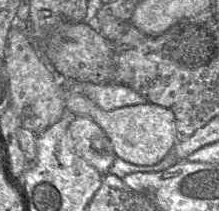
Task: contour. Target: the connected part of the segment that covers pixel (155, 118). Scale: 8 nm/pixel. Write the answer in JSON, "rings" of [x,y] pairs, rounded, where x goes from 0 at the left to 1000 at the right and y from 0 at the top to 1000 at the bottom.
{"rings":[[[292,417],[301,526],[438,578],[498,649],[530,739],[616,782],[708,782],[795,701],[804,673],[795,536],[703,488],[575,502],[484,526],[374,441]]]}

